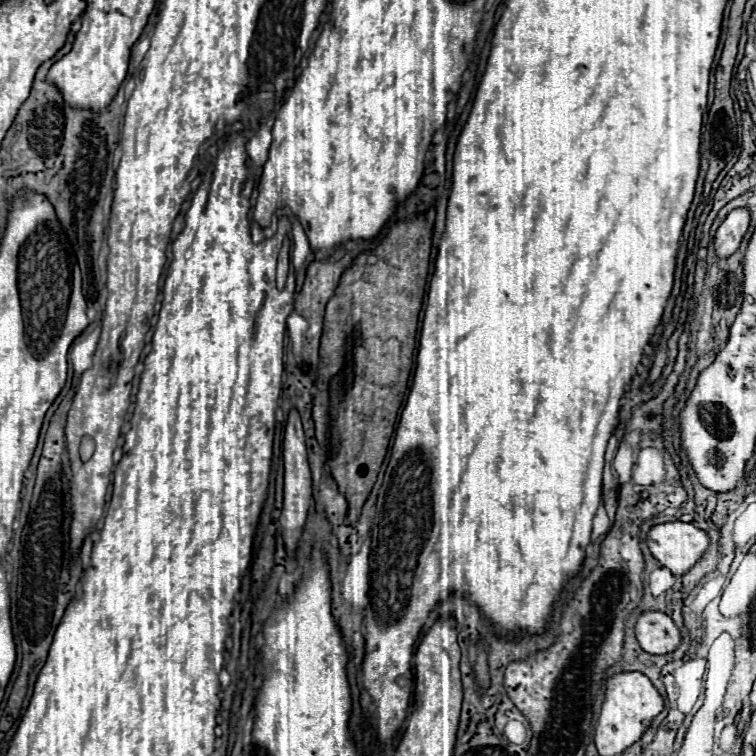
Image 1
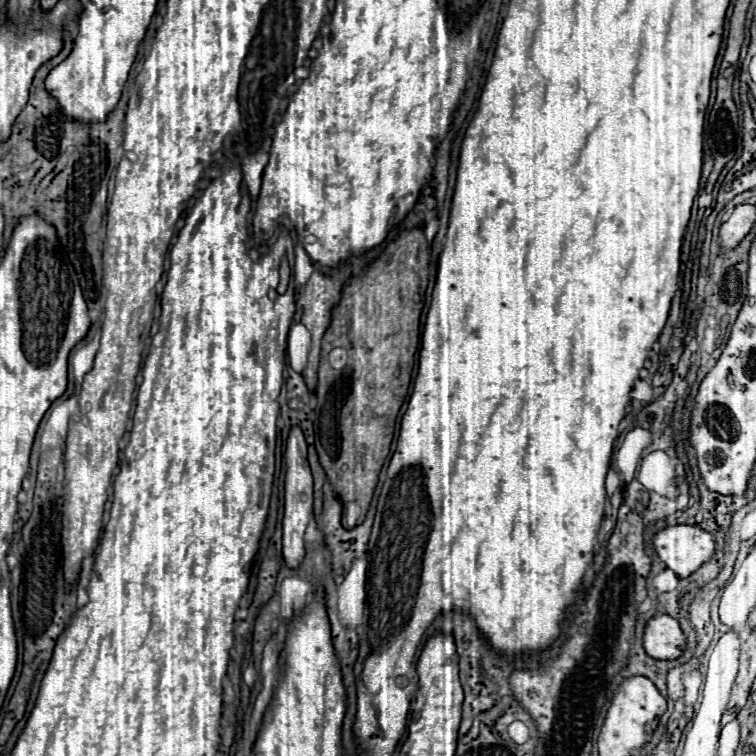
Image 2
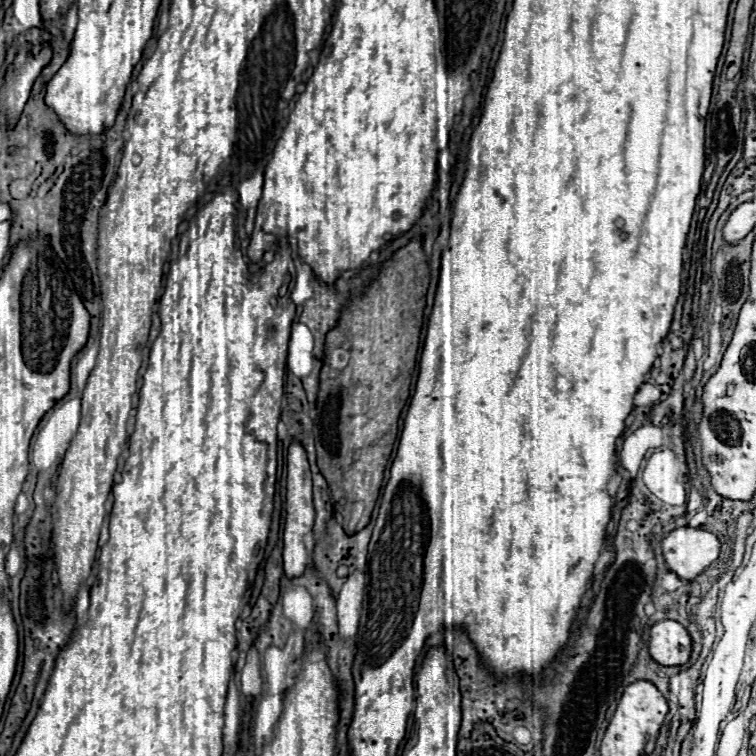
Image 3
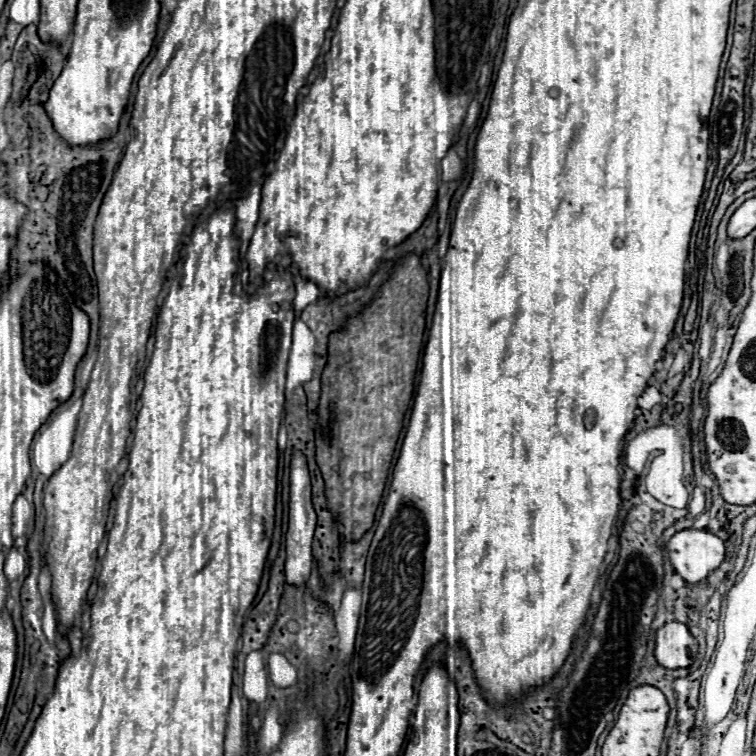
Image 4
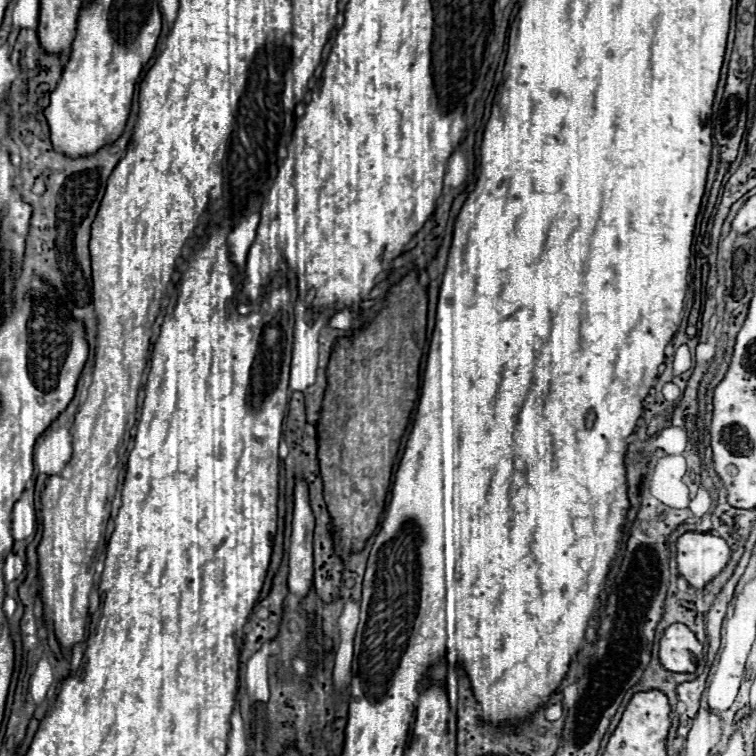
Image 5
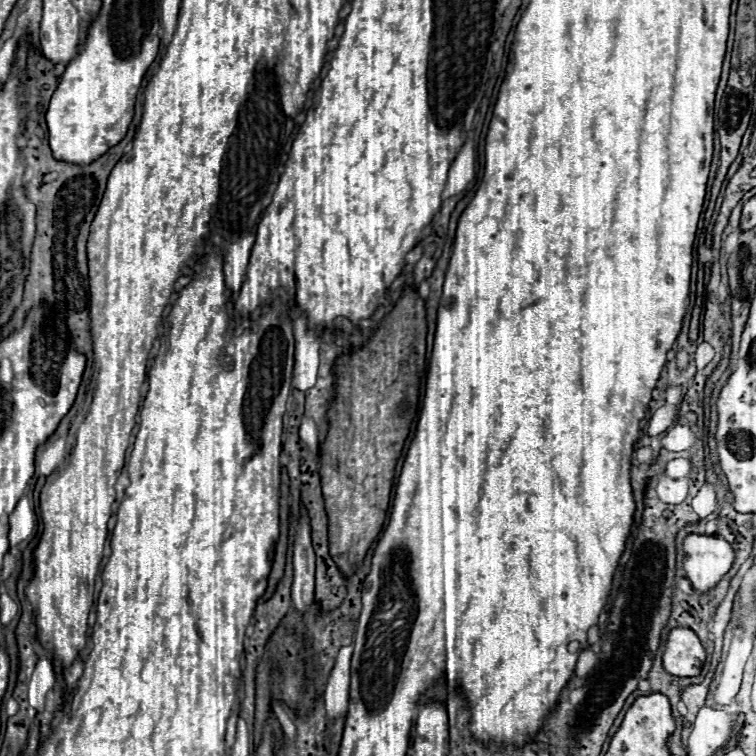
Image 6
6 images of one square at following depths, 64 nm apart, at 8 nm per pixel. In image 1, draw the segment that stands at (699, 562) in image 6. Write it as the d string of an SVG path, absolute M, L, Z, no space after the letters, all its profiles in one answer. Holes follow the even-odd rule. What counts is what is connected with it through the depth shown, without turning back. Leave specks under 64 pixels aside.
M666 522L666 524L658 524L648 532L648 548L652 552L652 556L666 568L672 570L672 574L682 576L686 574L702 556L704 552L710 548L710 538L704 530L696 528L694 524L686 524L686 522Z

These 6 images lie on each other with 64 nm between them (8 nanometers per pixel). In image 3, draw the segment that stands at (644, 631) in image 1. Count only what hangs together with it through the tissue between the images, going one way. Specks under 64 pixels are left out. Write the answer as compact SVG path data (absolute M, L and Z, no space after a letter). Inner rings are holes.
M662 620L650 628L650 654L662 666L688 664L692 638L676 620Z

